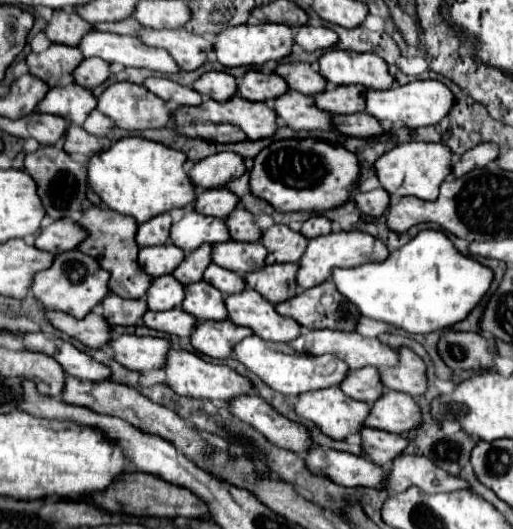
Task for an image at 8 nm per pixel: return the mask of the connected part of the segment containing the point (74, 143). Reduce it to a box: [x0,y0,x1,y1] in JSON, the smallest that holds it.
[65,124,111,158]

